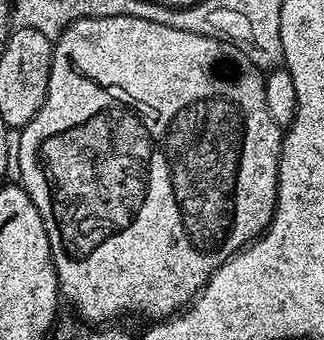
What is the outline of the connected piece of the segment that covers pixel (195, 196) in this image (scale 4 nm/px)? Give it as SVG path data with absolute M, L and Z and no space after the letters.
M104 16L103 18L76 20L64 33L58 35L54 42L52 68L48 76L48 92L46 93L44 104L40 108L40 112L36 112L36 116L29 124L21 127L19 134L22 135L19 138L17 135L16 138L16 170L18 166L18 174L22 177L20 185L22 189L28 192L32 204L36 204L36 208L44 220L44 228L48 232L50 255L54 261L54 271L58 277L58 289L61 297L65 301L67 298L78 309L80 317L87 318L90 322L98 322L94 324L110 324L115 320L122 320L125 314L143 314L144 317L150 318L146 320L173 318L175 314L185 310L197 298L198 293L206 287L211 276L233 254L238 253L239 250L246 249L255 238L260 237L270 226L270 221L276 208L276 200L278 199L278 165L280 164L284 130L283 127L276 124L276 120L272 120L272 116L268 116L268 104L264 100L265 87L266 79L263 71L255 62L248 60L248 56L244 56L244 52L240 52L240 48L236 48L230 42L220 38L200 36L196 32L184 32L180 28L168 28L168 24L156 24L152 20L140 20L136 16Z

